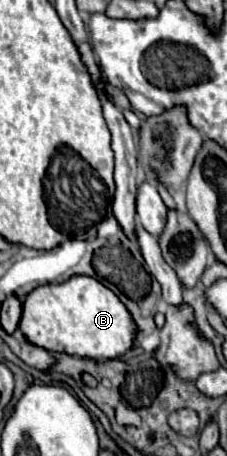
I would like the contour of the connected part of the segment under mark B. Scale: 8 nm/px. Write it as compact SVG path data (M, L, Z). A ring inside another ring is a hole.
M74 275L68 281L58 283L58 285L36 287L24 301L20 331L24 333L24 337L30 343L44 347L52 353L66 351L70 355L80 355L80 357L90 357L90 359L120 357L128 349L132 349L132 345L136 341L136 323L132 321L132 315L128 313L126 305L118 299L116 293L112 293L106 285L102 285L98 279L94 279L90 275Z

